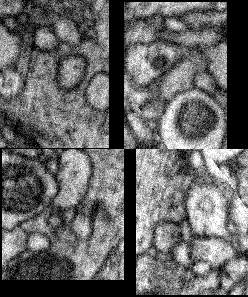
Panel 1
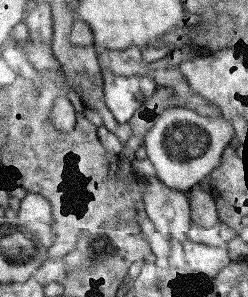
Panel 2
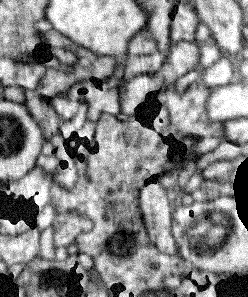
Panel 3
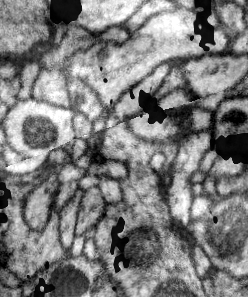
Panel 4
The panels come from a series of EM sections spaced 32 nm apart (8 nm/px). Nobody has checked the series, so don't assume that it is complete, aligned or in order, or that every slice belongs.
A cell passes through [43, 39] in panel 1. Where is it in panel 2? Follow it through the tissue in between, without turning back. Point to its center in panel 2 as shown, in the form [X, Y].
[2, 75]

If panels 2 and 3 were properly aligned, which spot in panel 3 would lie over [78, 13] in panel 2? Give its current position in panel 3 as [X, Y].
[140, 23]

